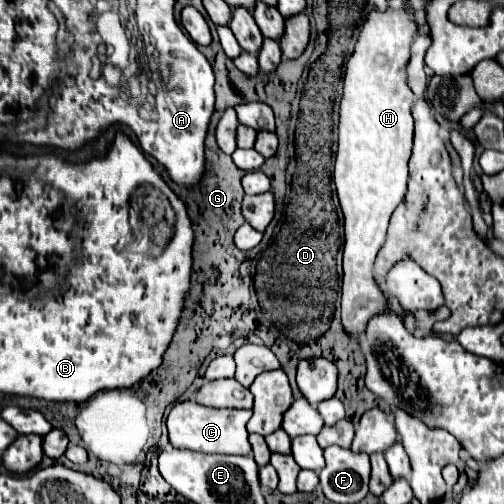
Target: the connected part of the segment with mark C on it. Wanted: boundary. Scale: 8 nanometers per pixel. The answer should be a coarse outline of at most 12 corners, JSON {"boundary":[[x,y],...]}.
{"boundary":[[176,403],[170,443],[200,453],[252,455],[252,411]]}

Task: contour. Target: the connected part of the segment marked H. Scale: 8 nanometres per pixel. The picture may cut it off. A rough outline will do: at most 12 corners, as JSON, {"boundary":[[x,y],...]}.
{"boundary":[[366,13],[346,63],[334,183],[342,325],[384,297],[374,259],[404,201],[416,23]]}

